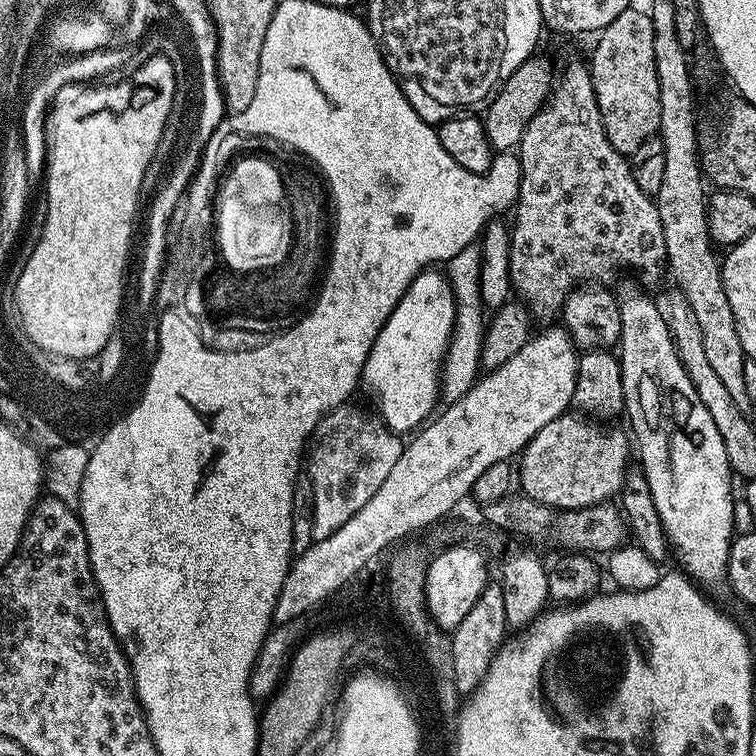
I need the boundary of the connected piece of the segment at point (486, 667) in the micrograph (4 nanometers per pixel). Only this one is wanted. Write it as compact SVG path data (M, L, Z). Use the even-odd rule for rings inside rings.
M489 583L474 604L474 610L462 618L462 622L451 633L453 656L453 674L456 677L457 690L461 694L471 694L487 678L491 670L492 661L505 643L504 632L508 628L506 622L506 606L504 605L504 589L499 583Z

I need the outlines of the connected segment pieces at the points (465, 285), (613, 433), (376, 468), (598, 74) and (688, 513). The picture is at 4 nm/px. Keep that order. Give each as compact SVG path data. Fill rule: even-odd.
M473 246L462 250L448 262L448 277L456 296L456 322L452 340L442 369L441 393L445 403L464 397L472 389L480 372L480 351L483 348L484 314L480 302L480 249Z
M575 411L564 412L554 422L546 422L538 434L528 444L522 453L524 465L518 468L518 480L524 483L523 495L529 500L535 500L538 504L546 504L549 509L572 508L594 508L603 505L613 496L619 497L626 487L629 479L628 459L633 459L634 444L629 433L620 428L607 428L596 420L587 420L584 416L575 416Z
M341 406L332 409L320 421L316 431L312 433L311 443L306 448L306 475L313 484L314 508L313 508L313 538L320 540L330 537L339 527L345 526L370 498L386 482L386 474L394 470L394 462L402 454L404 444L397 433L389 430L379 419L371 420L368 416L363 416L356 408Z
M633 6L618 14L610 26L601 28L598 33L600 41L592 52L590 71L592 85L598 102L598 110L602 114L602 122L606 130L606 138L614 150L631 154L639 150L646 141L653 139L659 133L659 82L655 72L654 60L654 27L647 11L639 12L639 7Z
M632 292L629 296L621 295L618 301L623 411L628 412L632 423L630 432L638 445L638 460L640 456L644 463L642 474L650 486L664 531L684 559L683 567L697 581L723 581L728 574L728 552L734 539L734 473L728 465L726 446L722 446L722 434L718 434L710 410L702 406L702 398L698 398L698 390L678 358L672 335L662 314L658 314L655 299Z

